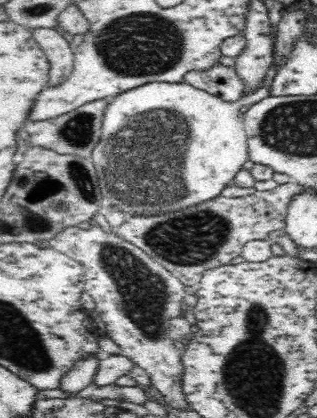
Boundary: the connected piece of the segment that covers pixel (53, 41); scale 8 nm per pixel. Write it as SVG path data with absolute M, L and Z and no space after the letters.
M38 28L31 30L32 37L45 52L49 62L48 86L62 84L73 69L74 47L58 32L57 28Z

